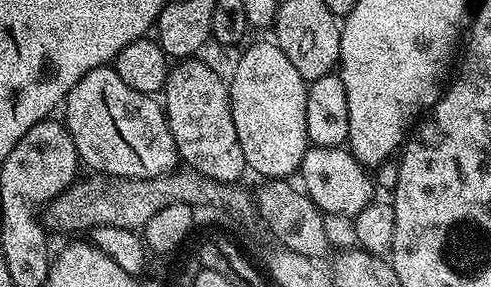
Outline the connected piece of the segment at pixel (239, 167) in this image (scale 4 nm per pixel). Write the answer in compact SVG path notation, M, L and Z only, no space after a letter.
M193 57L171 65L164 91L166 123L176 140L179 159L189 169L217 182L234 184L248 167L233 123L230 88L225 77L198 61Z

